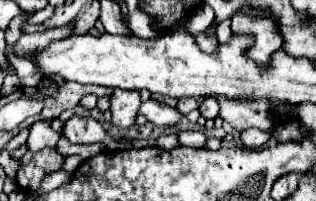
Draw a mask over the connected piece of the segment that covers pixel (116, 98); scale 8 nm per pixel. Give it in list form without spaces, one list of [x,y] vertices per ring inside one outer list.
[[[115,89],[111,95],[111,113],[113,113],[113,125],[117,127],[131,127],[135,125],[135,117],[141,107],[139,91],[123,91]]]

